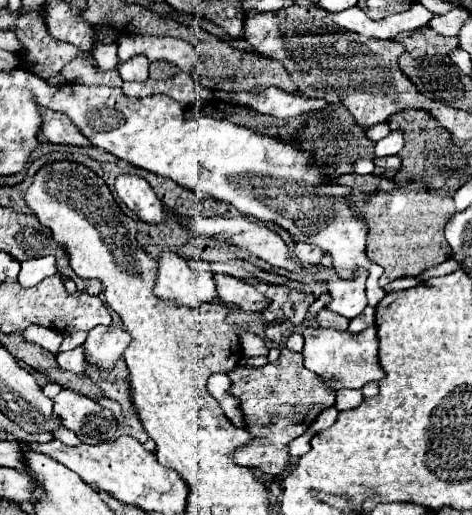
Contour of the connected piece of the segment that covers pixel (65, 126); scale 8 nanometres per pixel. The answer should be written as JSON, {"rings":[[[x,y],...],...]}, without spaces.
{"rings":[[[42,110],[42,138],[54,144],[72,144],[72,146],[90,146],[90,142],[80,134],[80,130],[66,118],[62,112]]]}

